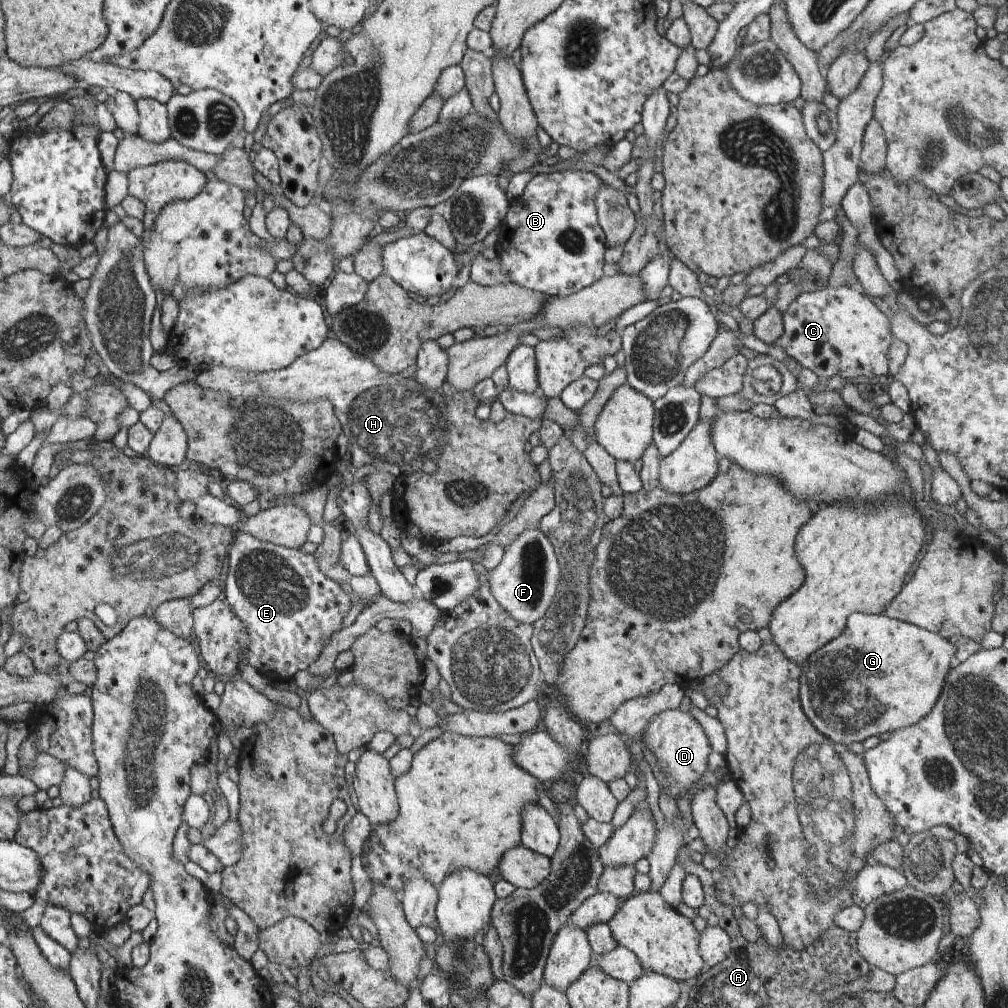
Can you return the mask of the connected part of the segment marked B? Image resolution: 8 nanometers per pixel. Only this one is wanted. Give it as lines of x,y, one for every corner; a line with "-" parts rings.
563,170
560,172
552,172
551,174
537,174
527,184
523,190
523,194
513,199
507,204
507,213
500,223
500,230
498,231
498,243
501,248
501,253
498,256
499,269
501,274
505,274
510,283
517,285
519,288
524,288
529,292
539,292
549,297
563,297
577,293
581,288
590,286
593,282
596,282
602,276
602,266
604,264
603,254
605,252
604,247
604,235
601,228
598,226
596,218
595,204
593,202
593,194
599,190
602,186
602,181
599,180
595,174
591,172
574,172
571,170

